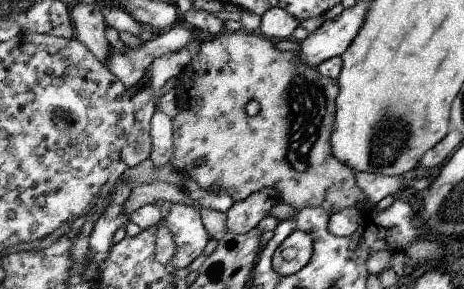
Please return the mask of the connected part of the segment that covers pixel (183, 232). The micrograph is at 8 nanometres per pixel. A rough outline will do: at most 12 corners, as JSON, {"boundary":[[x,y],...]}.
{"boundary":[[196,206],[164,210],[175,239],[173,271],[188,267],[208,245]]}

